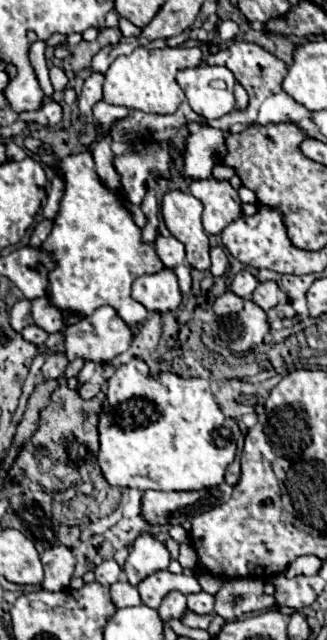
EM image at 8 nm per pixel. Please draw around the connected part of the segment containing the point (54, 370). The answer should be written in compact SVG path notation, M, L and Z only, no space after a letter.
M54 352L52 356L46 358L46 362L44 362L44 366L42 366L42 372L44 372L46 378L50 380L50 378L58 378L58 376L64 372L66 366L68 366L66 354L64 354L64 352Z

